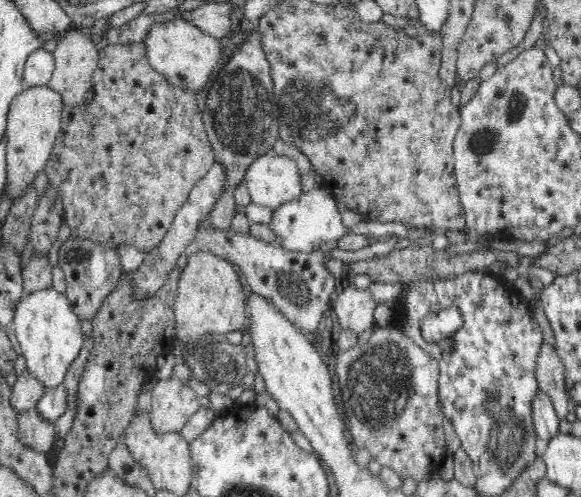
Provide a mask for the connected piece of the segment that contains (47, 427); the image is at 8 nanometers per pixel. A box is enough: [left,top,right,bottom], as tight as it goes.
[18,408,56,456]

